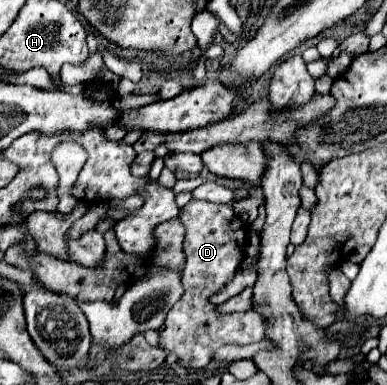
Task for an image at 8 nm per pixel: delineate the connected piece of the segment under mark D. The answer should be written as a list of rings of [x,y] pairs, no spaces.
[[[192,199],[180,213],[180,221],[186,227],[186,267],[184,267],[184,297],[168,311],[164,325],[160,327],[160,347],[176,353],[180,365],[186,369],[202,369],[212,361],[218,347],[236,343],[258,343],[264,337],[264,321],[254,311],[220,315],[208,301],[210,295],[220,291],[236,273],[244,261],[244,249],[248,239],[248,227],[228,205],[214,205],[208,201]]]

